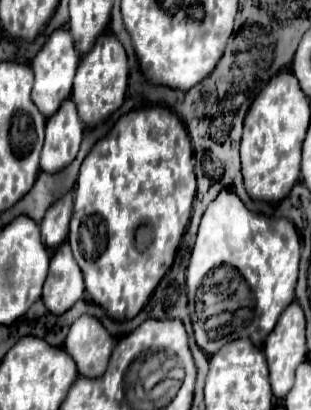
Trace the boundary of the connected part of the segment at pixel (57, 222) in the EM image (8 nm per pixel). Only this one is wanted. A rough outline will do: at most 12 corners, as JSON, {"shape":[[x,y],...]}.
{"shape":[[73,190],[53,202],[41,220],[49,254],[67,240]]}

